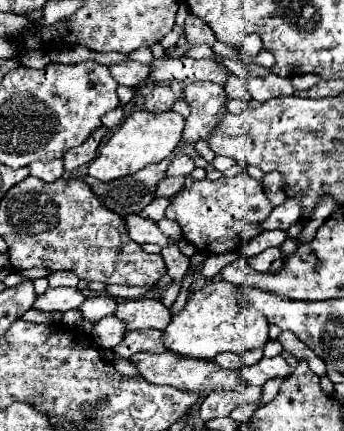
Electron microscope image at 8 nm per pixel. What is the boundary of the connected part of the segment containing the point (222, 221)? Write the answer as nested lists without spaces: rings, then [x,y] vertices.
[[[246,171],[220,180],[200,180],[194,182],[190,176],[186,178],[184,190],[180,190],[170,206],[166,208],[166,218],[176,220],[182,226],[184,238],[204,254],[224,254],[232,250],[244,248],[254,236],[258,236],[260,222],[268,218],[272,212],[272,204],[262,190],[262,184],[254,180]]]

